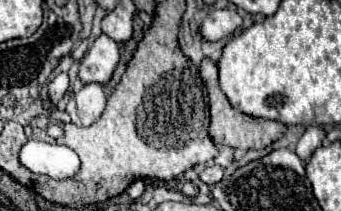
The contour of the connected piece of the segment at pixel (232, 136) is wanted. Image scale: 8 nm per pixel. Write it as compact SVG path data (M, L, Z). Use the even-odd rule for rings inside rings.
M204 58L200 62L200 76L202 76L202 80L204 80L206 88L208 88L208 96L210 96L210 116L212 116L212 122L210 122L210 138L218 146L226 144L226 146L232 146L232 148L258 150L258 148L270 146L272 142L276 142L286 132L286 126L282 122L254 118L254 116L248 116L248 114L242 114L242 112L234 110L230 106L228 98L224 96L224 92L220 90L220 84L218 84L218 66L210 58Z

